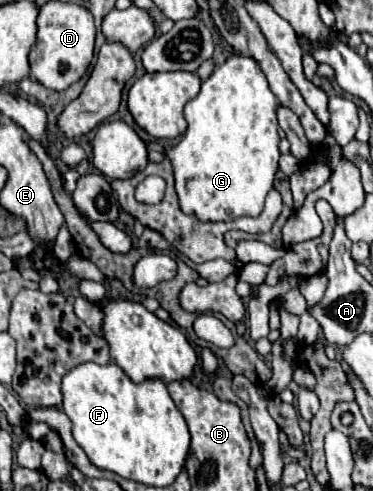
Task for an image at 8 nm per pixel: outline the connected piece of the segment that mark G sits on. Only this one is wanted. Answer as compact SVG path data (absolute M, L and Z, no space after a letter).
M229 56L225 60L225 64L221 66L215 66L213 74L201 84L201 92L191 100L187 102L185 106L185 120L189 124L187 132L183 134L181 142L175 144L175 146L163 146L157 142L149 143L149 147L152 150L159 151L161 154L165 154L165 158L171 160L173 168L175 168L175 190L177 190L177 196L179 196L179 206L185 214L193 214L195 218L201 218L201 222L227 222L227 220L235 220L235 218L241 218L241 216L257 216L261 214L263 210L263 200L267 196L267 192L273 188L273 178L275 178L275 172L277 172L277 162L279 162L279 136L277 136L277 116L275 116L275 108L277 108L277 98L275 94L269 90L269 84L265 80L265 74L259 70L257 62L253 58L243 58L243 56Z

